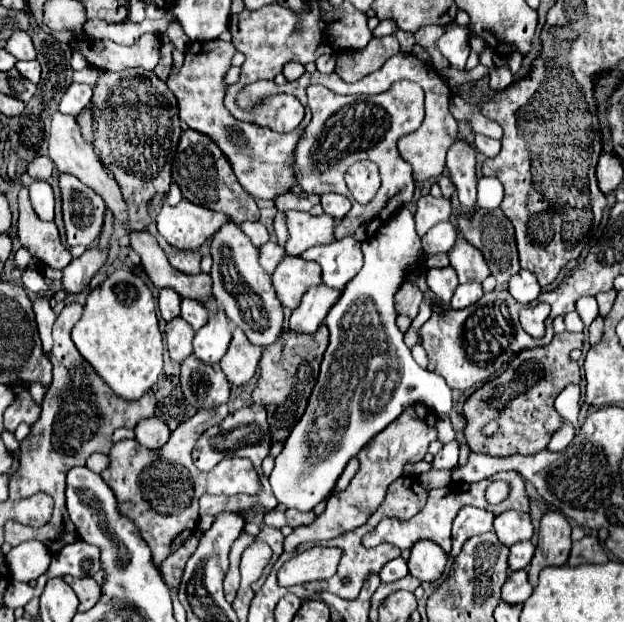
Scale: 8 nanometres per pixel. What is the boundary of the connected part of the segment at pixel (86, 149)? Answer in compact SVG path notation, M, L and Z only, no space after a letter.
M54 113L52 115L52 125L50 125L50 131L48 131L48 149L50 149L50 159L56 163L58 171L60 173L70 173L74 177L78 177L82 183L86 183L88 187L92 187L98 195L102 195L102 199L106 201L108 209L112 209L114 213L114 219L124 223L128 219L126 215L126 203L122 199L122 193L120 193L120 187L116 185L116 181L104 171L96 151L92 145L88 145L84 139L82 139L82 133L80 133L80 127L76 123L74 117L70 115L62 115L62 113Z

